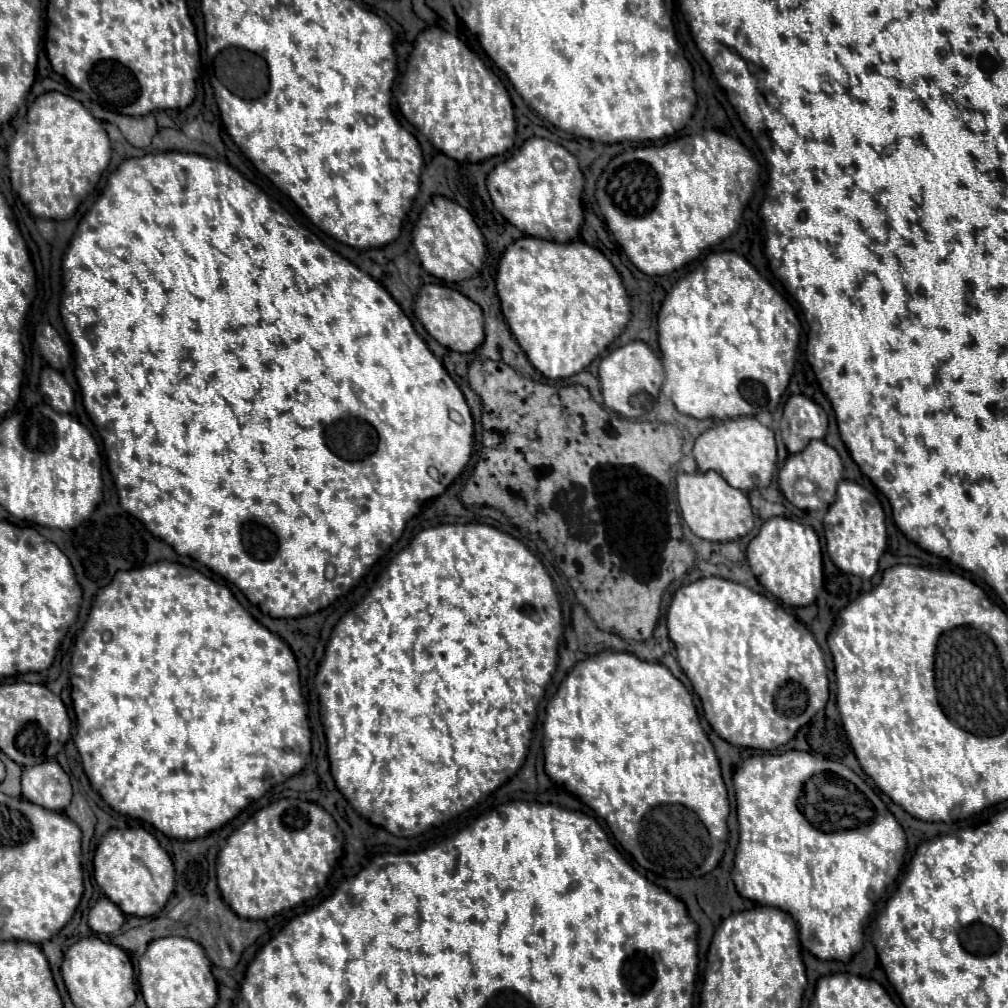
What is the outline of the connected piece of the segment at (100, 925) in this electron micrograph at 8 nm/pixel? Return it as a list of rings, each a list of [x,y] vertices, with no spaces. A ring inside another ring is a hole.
[[[101,898],[89,910],[89,918],[87,918],[89,928],[97,934],[113,934],[121,928],[123,922],[125,922],[123,912],[109,898]]]

